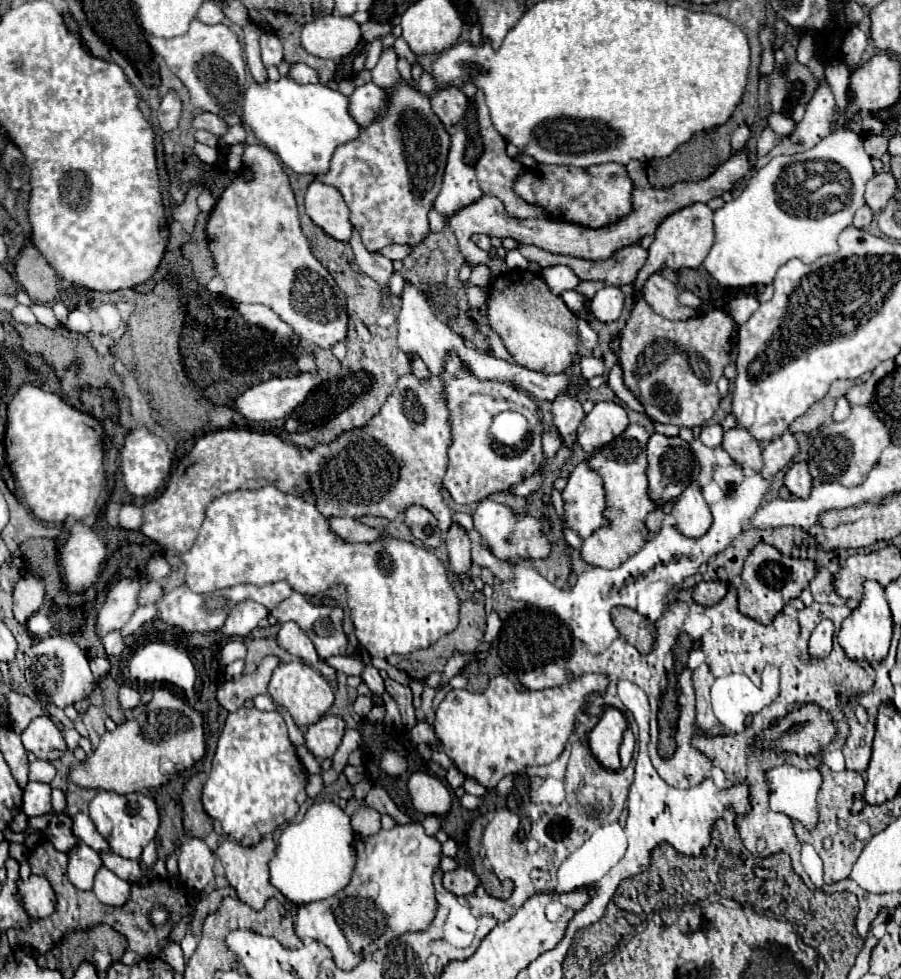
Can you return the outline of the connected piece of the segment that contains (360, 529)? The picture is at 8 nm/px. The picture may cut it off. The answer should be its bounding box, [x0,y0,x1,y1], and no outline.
[330,518,384,542]

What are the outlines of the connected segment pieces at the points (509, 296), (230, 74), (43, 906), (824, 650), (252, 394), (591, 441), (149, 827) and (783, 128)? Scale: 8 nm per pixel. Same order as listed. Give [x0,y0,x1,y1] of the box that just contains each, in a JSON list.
[[488,270,578,374],[148,20,244,124],[18,876,54,918],[808,620,834,658],[236,372,322,420],[578,402,628,454],[90,792,160,860],[768,112,796,136]]

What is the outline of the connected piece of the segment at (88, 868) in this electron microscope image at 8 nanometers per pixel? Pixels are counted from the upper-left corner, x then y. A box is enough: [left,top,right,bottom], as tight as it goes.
[68,844,102,890]

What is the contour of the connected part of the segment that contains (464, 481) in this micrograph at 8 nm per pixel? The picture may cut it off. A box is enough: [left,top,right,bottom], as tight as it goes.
[442,354,544,504]

